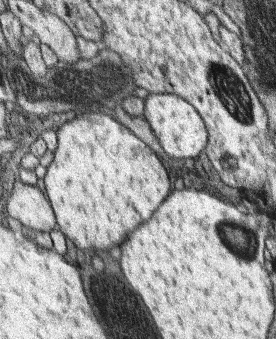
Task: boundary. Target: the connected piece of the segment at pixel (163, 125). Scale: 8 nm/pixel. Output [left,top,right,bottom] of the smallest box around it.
[145,93,209,160]

